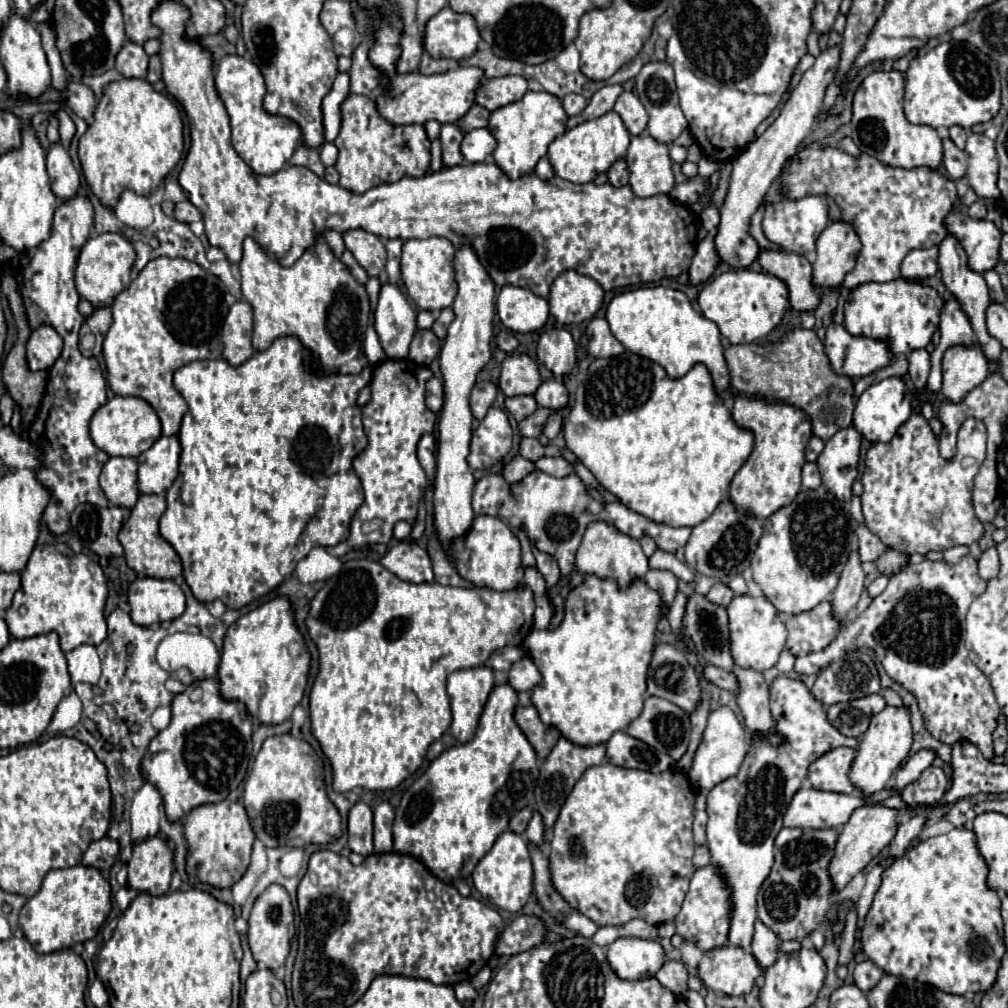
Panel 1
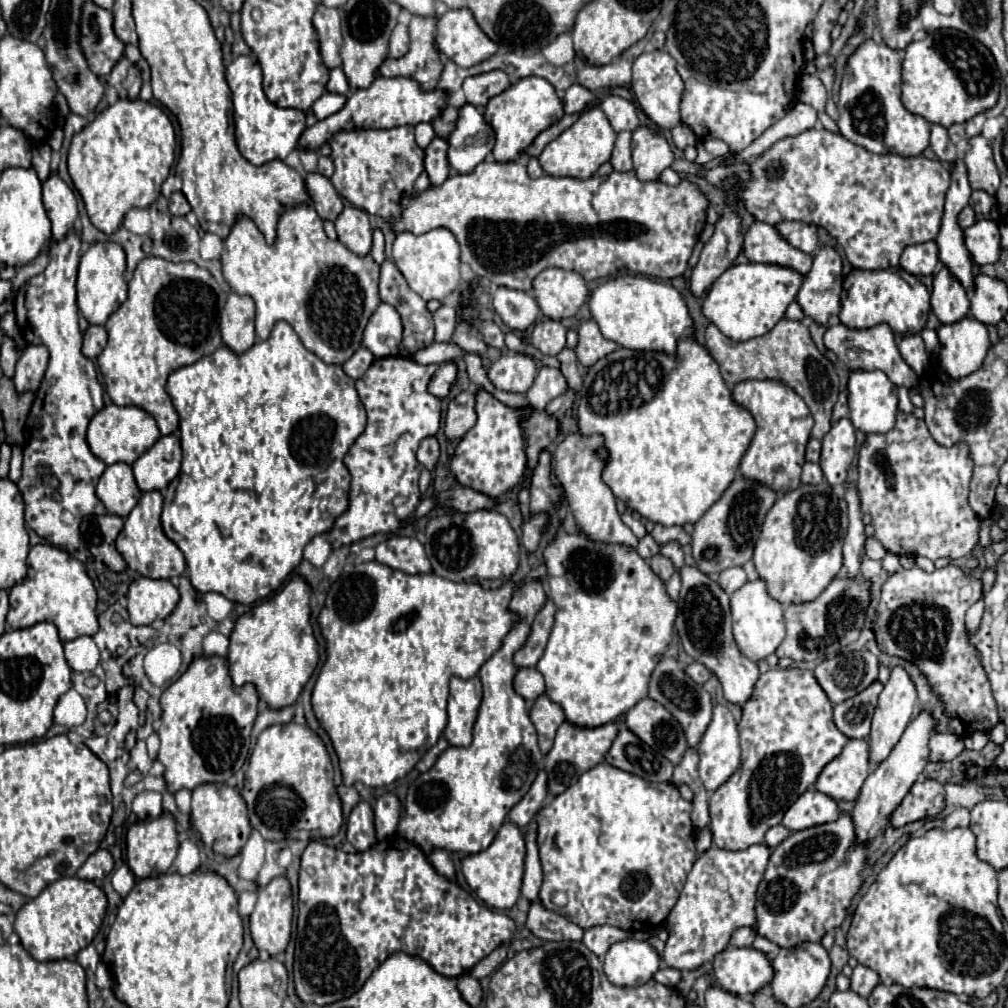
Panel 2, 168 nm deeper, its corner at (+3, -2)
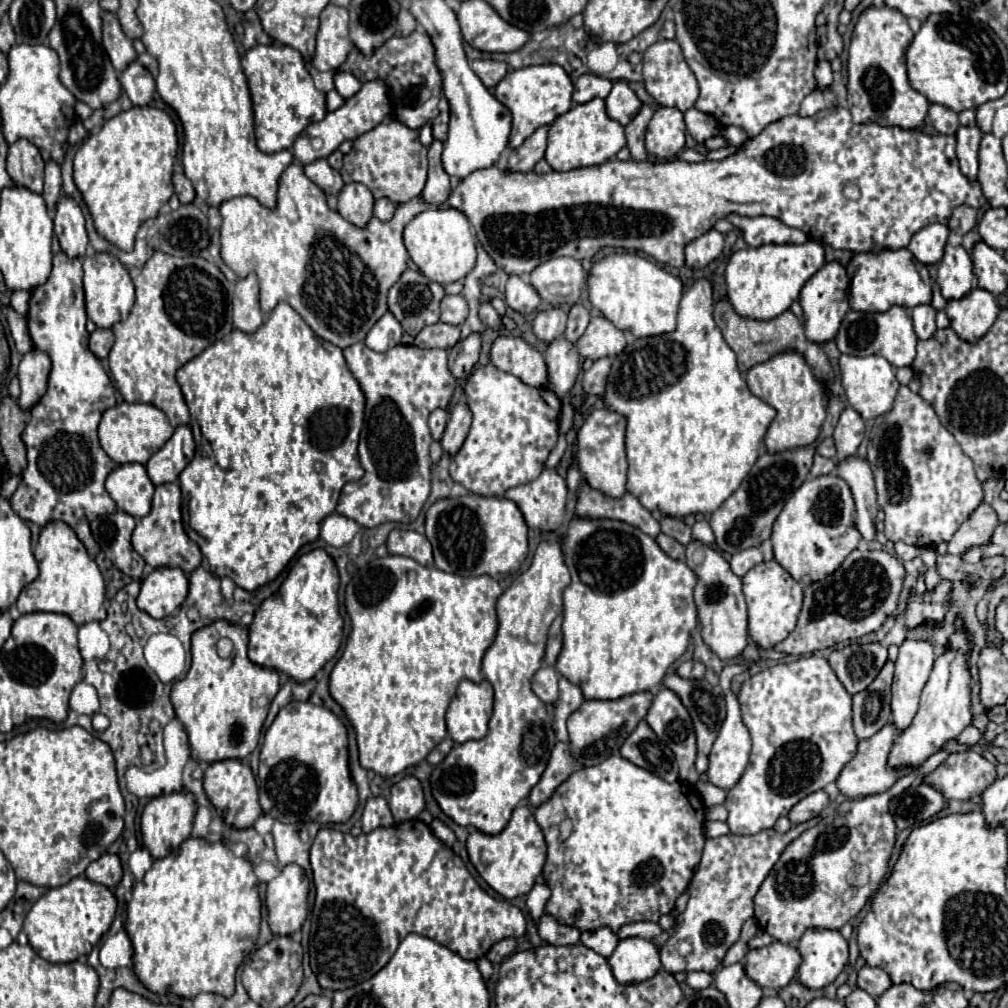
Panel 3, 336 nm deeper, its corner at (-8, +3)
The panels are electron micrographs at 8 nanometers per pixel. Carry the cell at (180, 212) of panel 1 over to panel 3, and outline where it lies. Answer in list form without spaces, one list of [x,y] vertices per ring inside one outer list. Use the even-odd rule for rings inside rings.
[[[175,175],[173,177],[173,185],[175,185],[175,193],[177,193],[181,203],[193,203],[195,189],[193,189],[191,181],[185,175]]]

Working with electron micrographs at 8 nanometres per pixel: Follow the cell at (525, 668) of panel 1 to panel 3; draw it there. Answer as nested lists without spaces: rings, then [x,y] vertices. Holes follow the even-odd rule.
[[[543,665],[543,667],[535,673],[535,677],[533,677],[533,681],[531,681],[533,693],[535,693],[541,701],[553,705],[553,701],[557,701],[557,681],[559,681],[557,671],[555,671],[553,667]]]

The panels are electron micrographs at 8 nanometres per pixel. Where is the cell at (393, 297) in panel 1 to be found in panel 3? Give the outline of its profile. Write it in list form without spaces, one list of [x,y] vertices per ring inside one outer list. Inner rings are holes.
[[[387,311],[369,331],[365,345],[373,351],[389,351],[397,345],[401,345],[401,337],[403,337],[403,327],[401,323],[395,319],[395,315],[391,311]]]

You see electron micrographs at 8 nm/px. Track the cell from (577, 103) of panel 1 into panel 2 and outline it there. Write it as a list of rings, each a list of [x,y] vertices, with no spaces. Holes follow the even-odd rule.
[[[574,84],[570,86],[566,92],[564,92],[564,112],[566,114],[580,114],[582,110],[586,110],[586,106],[596,98],[596,92],[592,90],[586,90],[584,86],[580,84]]]

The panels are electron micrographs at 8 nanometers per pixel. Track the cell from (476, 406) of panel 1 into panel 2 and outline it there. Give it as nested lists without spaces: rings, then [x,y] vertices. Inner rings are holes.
[[[460,392],[454,400],[448,404],[446,412],[446,426],[444,434],[448,440],[462,438],[476,422],[476,412],[474,412],[474,394],[472,392]]]

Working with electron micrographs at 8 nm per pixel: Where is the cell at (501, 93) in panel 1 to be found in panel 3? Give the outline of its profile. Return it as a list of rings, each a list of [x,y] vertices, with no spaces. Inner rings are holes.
[[[481,59],[481,61],[473,61],[471,69],[475,71],[475,75],[483,81],[483,85],[493,91],[495,85],[507,75],[509,67],[501,61],[491,61],[491,59]]]

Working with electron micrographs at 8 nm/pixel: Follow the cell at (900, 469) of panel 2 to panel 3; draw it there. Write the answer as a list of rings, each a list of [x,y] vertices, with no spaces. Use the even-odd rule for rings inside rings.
[[[899,387],[893,413],[875,419],[867,451],[877,485],[877,503],[885,511],[885,537],[893,543],[903,541],[915,547],[935,547],[943,541],[949,543],[955,531],[983,503],[983,489],[975,477],[973,461],[961,451],[955,437],[941,425],[933,407],[917,393],[911,393],[909,387]]]

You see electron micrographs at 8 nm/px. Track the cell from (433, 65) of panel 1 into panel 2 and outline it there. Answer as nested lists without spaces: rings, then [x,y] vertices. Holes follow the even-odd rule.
[[[412,16],[408,28],[410,28],[408,52],[396,60],[386,58],[378,68],[378,74],[386,78],[394,78],[394,76],[412,78],[420,84],[422,92],[430,92],[436,88],[438,76],[442,74],[444,68],[434,44],[436,18]]]

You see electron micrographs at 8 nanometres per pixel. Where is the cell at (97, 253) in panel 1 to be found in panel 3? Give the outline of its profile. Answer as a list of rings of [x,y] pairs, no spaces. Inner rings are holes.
[[[95,253],[93,257],[83,259],[83,283],[85,283],[85,307],[87,317],[99,327],[107,329],[113,327],[117,321],[123,321],[129,315],[129,309],[135,301],[133,281],[125,269],[125,265],[111,253]]]

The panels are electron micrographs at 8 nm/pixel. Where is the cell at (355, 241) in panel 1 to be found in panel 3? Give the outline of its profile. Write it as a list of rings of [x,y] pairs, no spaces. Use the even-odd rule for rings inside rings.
[[[361,183],[345,185],[343,191],[337,195],[337,199],[339,199],[337,211],[343,219],[347,219],[349,223],[353,223],[359,229],[367,227],[367,223],[373,217],[375,199],[369,193],[369,189],[365,189],[365,185],[361,185]]]

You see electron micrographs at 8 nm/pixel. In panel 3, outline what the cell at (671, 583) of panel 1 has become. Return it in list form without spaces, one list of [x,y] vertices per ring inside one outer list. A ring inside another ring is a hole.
[[[659,535],[657,537],[657,543],[659,543],[659,547],[671,557],[671,559],[677,559],[677,561],[685,561],[685,547],[681,545],[681,543],[677,543],[675,539],[671,539],[671,537],[667,537],[667,535]]]

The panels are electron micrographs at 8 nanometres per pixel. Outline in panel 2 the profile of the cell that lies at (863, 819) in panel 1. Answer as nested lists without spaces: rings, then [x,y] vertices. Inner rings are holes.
[[[922,710],[904,730],[902,738],[890,752],[886,760],[882,760],[866,778],[862,792],[856,800],[856,806],[852,810],[852,820],[856,826],[856,836],[860,842],[870,842],[878,834],[882,834],[888,826],[890,814],[896,810],[896,806],[902,802],[902,798],[908,794],[910,786],[918,780],[920,772],[924,770],[928,762],[928,740],[936,732],[936,720],[928,710]]]

